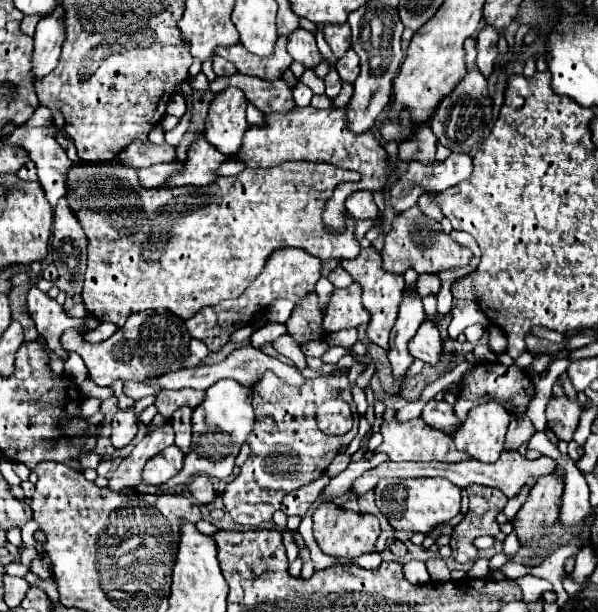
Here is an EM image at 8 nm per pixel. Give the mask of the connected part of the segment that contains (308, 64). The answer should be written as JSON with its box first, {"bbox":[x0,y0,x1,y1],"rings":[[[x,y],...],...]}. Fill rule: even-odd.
{"bbox":[287,28,321,68],"rings":[[[297,28],[289,34],[287,52],[293,56],[293,60],[301,62],[305,68],[315,68],[321,62],[319,50],[315,46],[315,36],[305,28]]]}

